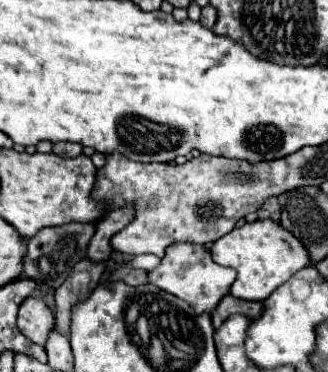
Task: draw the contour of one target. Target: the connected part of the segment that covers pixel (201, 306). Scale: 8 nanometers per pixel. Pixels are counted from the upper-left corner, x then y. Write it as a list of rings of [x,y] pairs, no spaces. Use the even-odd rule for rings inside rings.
[[[174,243],[170,249],[166,249],[166,257],[160,261],[160,265],[148,271],[148,283],[190,303],[190,307],[194,307],[198,315],[212,313],[214,307],[220,303],[220,299],[230,291],[234,279],[236,279],[234,269],[216,265],[204,247],[194,247],[192,243],[178,243],[178,245]]]

